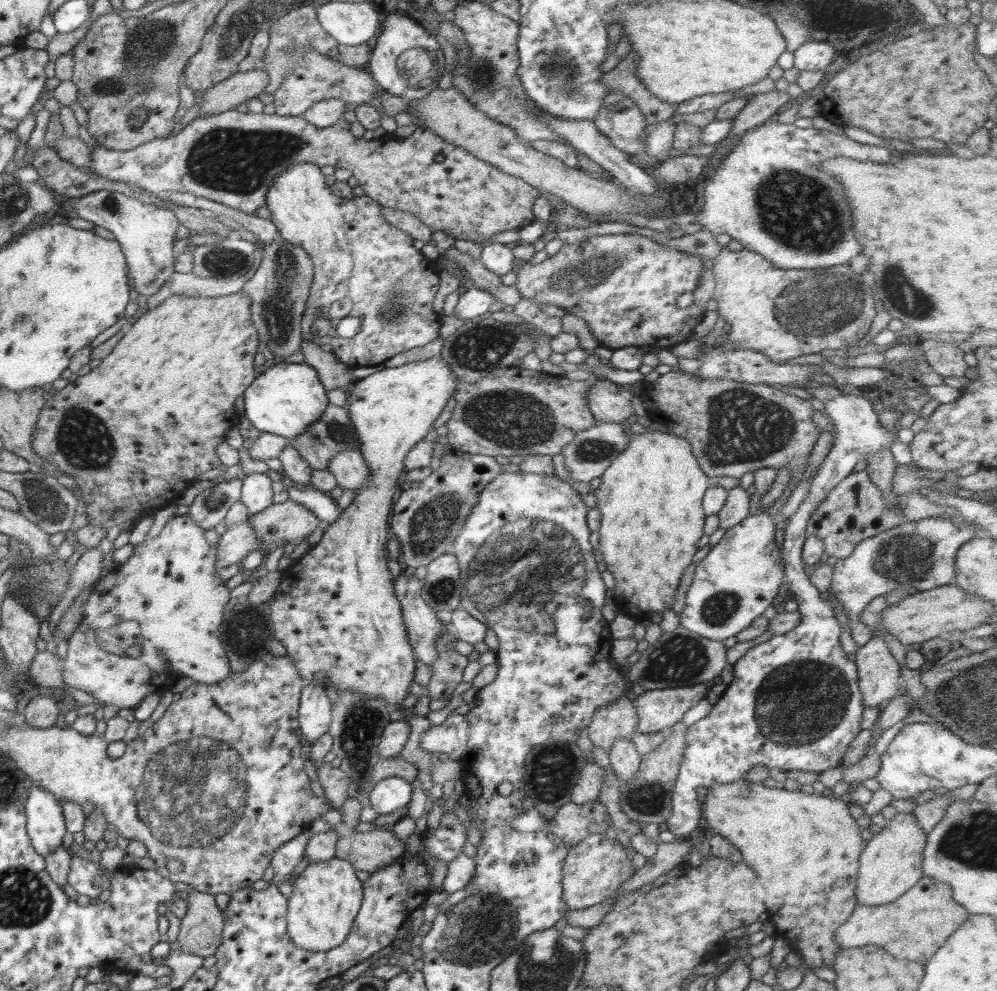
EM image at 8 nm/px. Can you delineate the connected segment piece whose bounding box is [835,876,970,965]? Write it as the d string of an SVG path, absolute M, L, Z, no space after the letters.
M923 876L898 900L882 906L860 906L853 910L844 925L836 929L835 941L844 949L878 945L898 960L923 965L944 941L967 921L970 912L954 901L953 888L946 882Z

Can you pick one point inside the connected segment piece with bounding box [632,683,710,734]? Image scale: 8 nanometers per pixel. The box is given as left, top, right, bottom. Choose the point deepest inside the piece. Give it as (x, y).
(657, 710)

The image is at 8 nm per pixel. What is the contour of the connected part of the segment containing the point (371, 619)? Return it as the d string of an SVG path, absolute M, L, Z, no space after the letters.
M437 355L435 358L423 362L412 362L411 364L404 364L404 366L400 366L399 368L385 368L366 376L366 378L355 380L352 383L352 387L347 394L346 410L350 414L350 421L352 421L352 425L354 425L354 429L356 430L357 440L359 441L359 451L362 453L372 473L372 477L369 478L369 483L366 483L362 488L355 491L355 497L351 500L351 503L347 508L343 507L343 511L337 521L329 524L328 529L323 532L320 542L314 547L308 548L301 558L298 558L291 567L282 572L281 584L278 585L276 594L273 596L272 601L269 602L271 611L268 618L270 619L274 636L286 647L287 655L290 657L292 664L298 669L298 674L301 676L304 685L314 683L326 690L325 684L330 682L332 686L337 688L337 692L352 691L369 699L382 699L392 709L395 704L399 704L402 707L402 701L410 694L408 688L415 680L414 673L417 660L408 642L401 606L399 600L395 597L395 584L394 581L392 581L394 578L392 578L387 566L388 541L386 538L388 538L388 536L386 534L388 534L389 516L393 508L393 501L400 489L400 479L405 473L404 459L408 452L410 452L410 449L428 435L434 422L440 417L442 410L444 410L447 403L452 400L451 396L457 387L457 382L458 378L452 372L452 369L448 367L448 363L444 362L442 356Z

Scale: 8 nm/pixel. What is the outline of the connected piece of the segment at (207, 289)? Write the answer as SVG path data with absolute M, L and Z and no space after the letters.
M174 271L170 280L164 285L164 288L158 290L156 296L148 297L146 308L142 308L142 312L158 307L166 298L174 295L210 298L235 294L242 290L246 282L248 282L248 279L245 276L230 280L218 280L200 278L193 273L180 274Z

